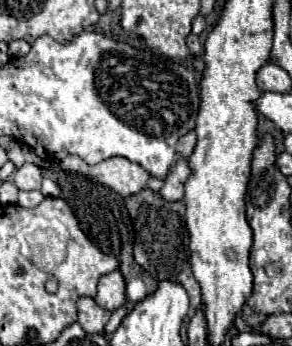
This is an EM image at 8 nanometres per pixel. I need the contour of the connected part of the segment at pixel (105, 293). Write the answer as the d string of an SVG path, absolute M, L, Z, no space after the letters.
M113 270L111 274L103 276L99 280L99 290L97 290L97 296L95 296L95 302L113 312L117 308L121 308L125 302L127 302L127 296L125 296L125 280L121 276L119 270Z

